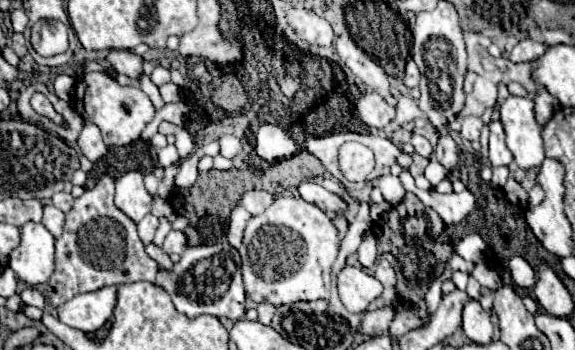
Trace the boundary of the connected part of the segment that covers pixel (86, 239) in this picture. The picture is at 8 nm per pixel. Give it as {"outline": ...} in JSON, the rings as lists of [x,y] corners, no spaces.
{"outline":[[[105,174],[95,188],[85,190],[85,194],[75,200],[71,212],[67,212],[63,234],[55,240],[55,272],[49,280],[51,306],[59,306],[77,294],[95,292],[113,284],[137,280],[155,282],[159,264],[147,256],[145,246],[137,236],[135,222],[115,208],[113,192],[113,178]]]}

